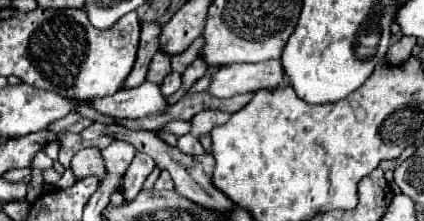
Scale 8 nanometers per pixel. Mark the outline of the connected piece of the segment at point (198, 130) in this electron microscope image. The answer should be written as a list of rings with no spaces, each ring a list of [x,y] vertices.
[[[200,111],[198,115],[192,117],[192,133],[196,137],[200,135],[208,135],[214,127],[226,123],[230,119],[230,113],[224,113],[224,111]]]

